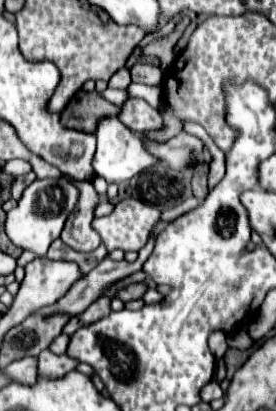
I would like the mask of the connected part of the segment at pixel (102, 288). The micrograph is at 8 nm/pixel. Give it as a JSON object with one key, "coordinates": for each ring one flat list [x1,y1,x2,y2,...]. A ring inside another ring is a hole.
{"coordinates":[[145,245,139,251,139,257,135,263,127,263,127,261,111,261,105,257,105,261,101,261,91,273,83,275,79,281,73,283,73,287,67,291,65,297,61,297,55,305,51,305,49,309,41,309,39,313,49,315,49,313,69,313,69,315,79,315,83,313,93,301,97,301,101,295,105,295,115,283,119,283,121,279,141,271,143,261,151,255,155,245]]}

